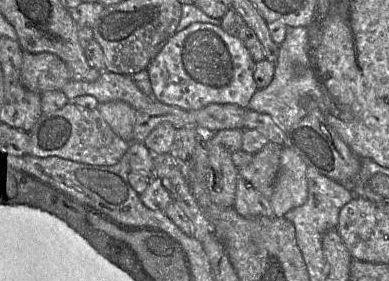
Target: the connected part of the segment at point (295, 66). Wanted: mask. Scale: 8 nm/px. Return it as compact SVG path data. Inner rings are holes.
M307 27L286 28L285 40L279 45L273 80L266 88L255 92L247 106L249 110L270 115L285 132L313 108L320 108L325 115L323 94L306 52L307 41Z

